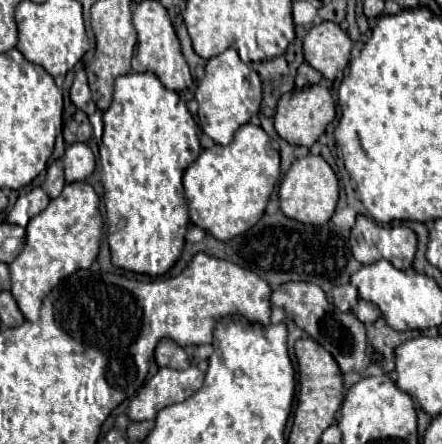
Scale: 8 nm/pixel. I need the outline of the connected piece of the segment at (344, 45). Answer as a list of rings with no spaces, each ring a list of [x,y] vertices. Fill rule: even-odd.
[[[334,22],[314,26],[304,38],[304,58],[324,78],[334,80],[350,60],[352,40]]]

